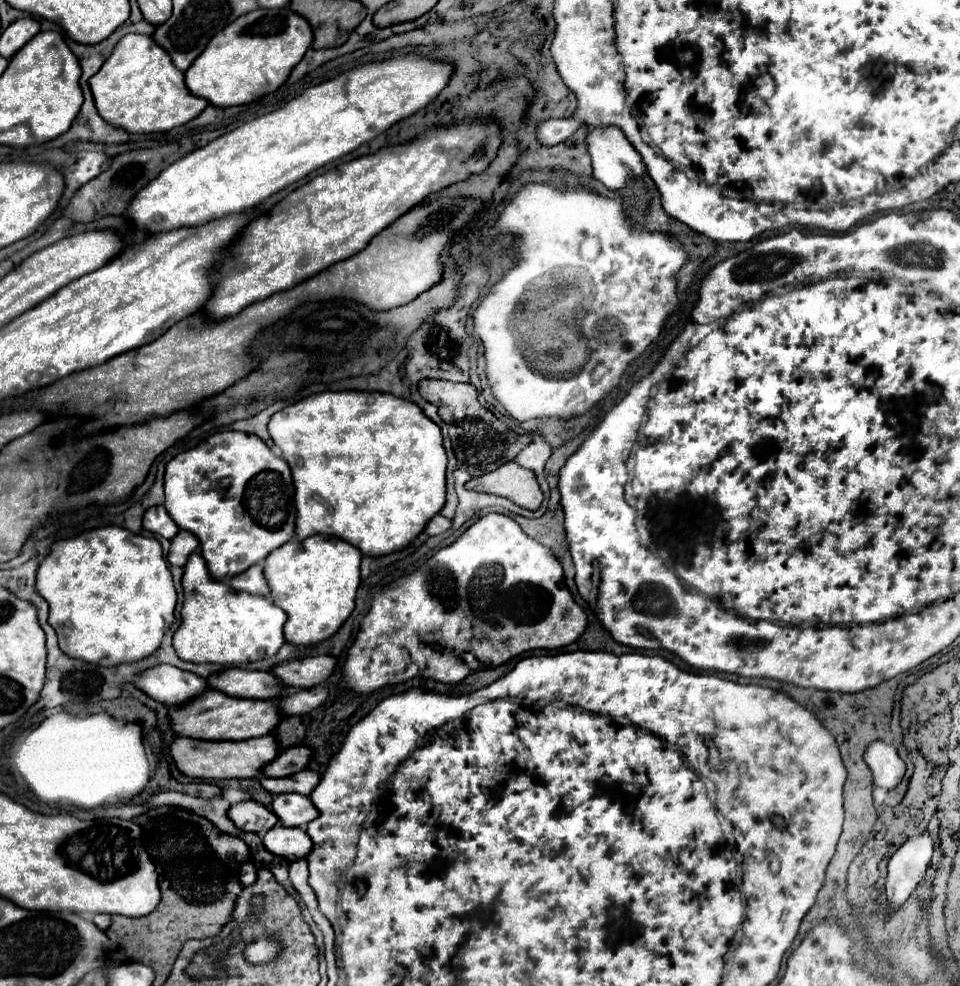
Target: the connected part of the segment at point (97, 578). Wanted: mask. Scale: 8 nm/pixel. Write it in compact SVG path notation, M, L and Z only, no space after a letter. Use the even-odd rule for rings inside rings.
M118 525L56 541L38 567L36 589L50 605L48 621L58 635L60 649L104 667L152 655L174 621L176 589L160 543Z

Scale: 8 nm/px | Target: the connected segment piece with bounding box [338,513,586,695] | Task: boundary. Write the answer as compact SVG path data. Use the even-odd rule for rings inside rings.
M488 513L484 517L480 517L476 523L472 523L452 545L440 549L438 553L434 553L422 567L418 567L414 573L400 577L398 581L390 583L388 587L382 587L380 591L371 595L370 609L366 613L366 617L360 623L360 631L356 633L356 639L352 641L344 663L340 665L340 691L352 691L356 695L368 695L384 685L394 685L394 683L404 683L408 679L414 677L426 677L426 679L434 679L440 683L460 683L464 677L468 677L474 667L476 669L488 669L488 667L498 667L502 663L506 663L508 659L524 653L524 651L532 651L532 649L560 649L566 647L570 643L574 643L586 629L586 613L584 609L574 601L572 593L566 587L564 581L564 571L562 571L562 563L554 557L552 551L548 551L544 545L540 545L538 541L534 541L532 537L528 537L526 533L522 533L520 525L502 513Z

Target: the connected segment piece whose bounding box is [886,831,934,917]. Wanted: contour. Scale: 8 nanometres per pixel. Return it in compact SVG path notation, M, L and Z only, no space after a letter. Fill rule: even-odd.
M928 831L906 841L888 863L886 879L886 899L888 899L888 917L904 905L916 885L924 879L930 857L934 849L934 837Z

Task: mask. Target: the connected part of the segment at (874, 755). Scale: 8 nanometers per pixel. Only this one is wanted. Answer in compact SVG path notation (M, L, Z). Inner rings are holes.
M870 743L868 751L864 751L864 761L874 775L874 783L882 789L894 789L904 777L904 761L890 743Z

